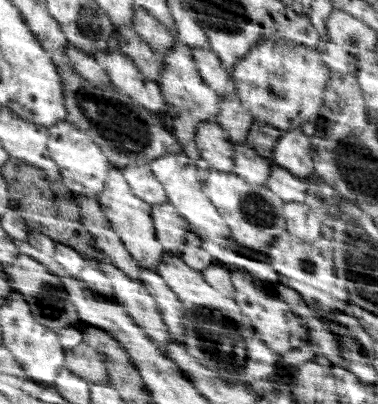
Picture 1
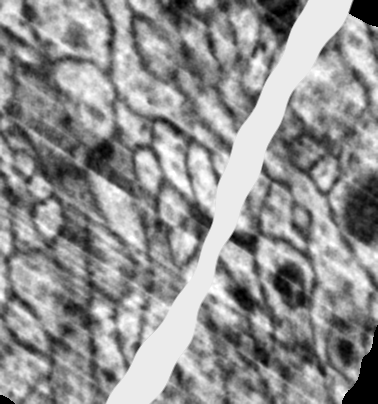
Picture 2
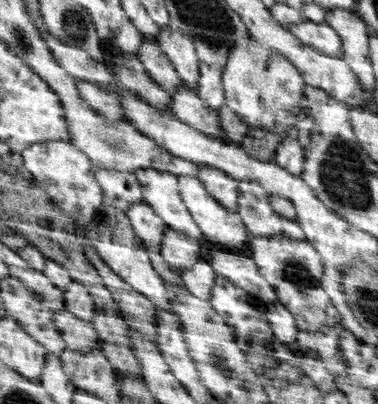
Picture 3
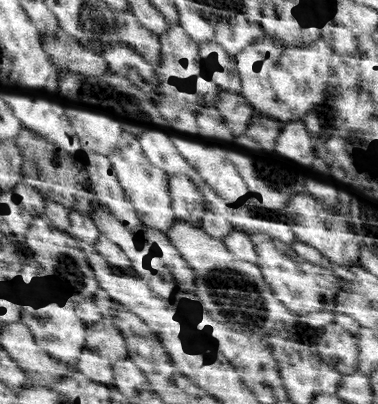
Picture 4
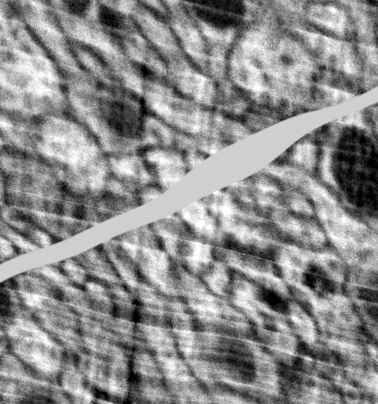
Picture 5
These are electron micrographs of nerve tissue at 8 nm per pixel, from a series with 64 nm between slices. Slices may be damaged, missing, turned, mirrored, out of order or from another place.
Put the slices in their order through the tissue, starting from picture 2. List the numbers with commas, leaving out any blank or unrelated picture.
2, 3, 5, 1, 4

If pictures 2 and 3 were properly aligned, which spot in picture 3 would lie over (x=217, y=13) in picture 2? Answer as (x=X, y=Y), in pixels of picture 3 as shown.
(x=147, y=48)

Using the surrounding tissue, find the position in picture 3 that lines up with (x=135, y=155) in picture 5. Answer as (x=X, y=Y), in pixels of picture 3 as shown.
(x=127, y=173)

